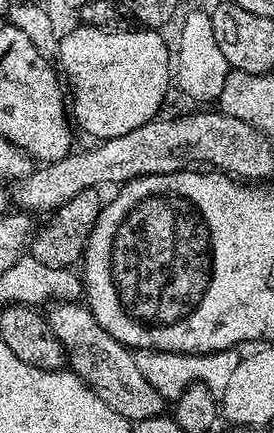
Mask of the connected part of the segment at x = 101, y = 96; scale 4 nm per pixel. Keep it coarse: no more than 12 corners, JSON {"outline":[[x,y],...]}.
{"outline":[[154,29],[59,38],[77,130],[151,123],[172,87]]}

